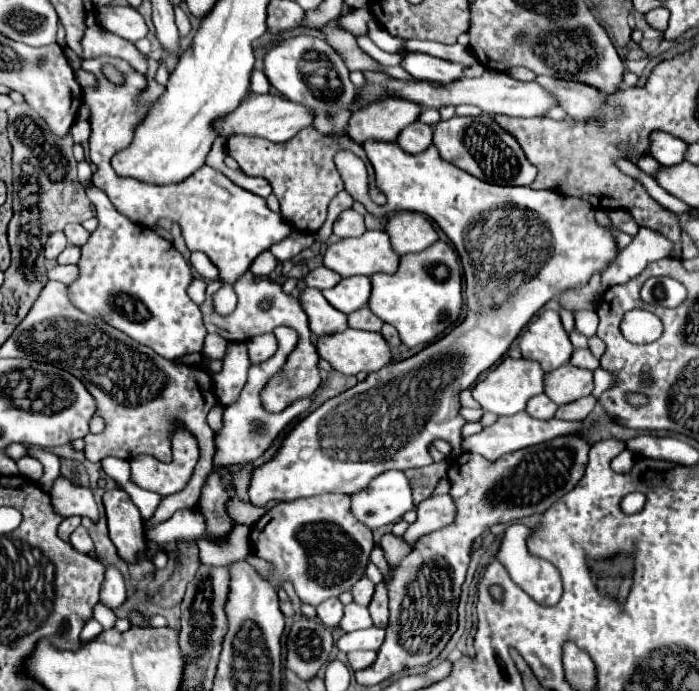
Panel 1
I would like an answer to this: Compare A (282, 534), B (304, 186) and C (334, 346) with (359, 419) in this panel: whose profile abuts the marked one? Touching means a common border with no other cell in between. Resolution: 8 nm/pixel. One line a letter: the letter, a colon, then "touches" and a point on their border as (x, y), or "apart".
A: touches (314, 495)
B: touches (375, 179)
C: touches (381, 368)

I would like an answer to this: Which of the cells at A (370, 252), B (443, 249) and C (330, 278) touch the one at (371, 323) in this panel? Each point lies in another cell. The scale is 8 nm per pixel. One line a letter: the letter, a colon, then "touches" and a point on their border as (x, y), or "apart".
A: apart
B: touches (375, 314)
C: apart

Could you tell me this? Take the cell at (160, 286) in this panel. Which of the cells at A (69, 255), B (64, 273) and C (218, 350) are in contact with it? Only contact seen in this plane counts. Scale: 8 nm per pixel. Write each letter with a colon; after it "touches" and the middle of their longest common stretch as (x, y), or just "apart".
A: touches (79, 256)
B: touches (76, 275)
C: touches (203, 342)

